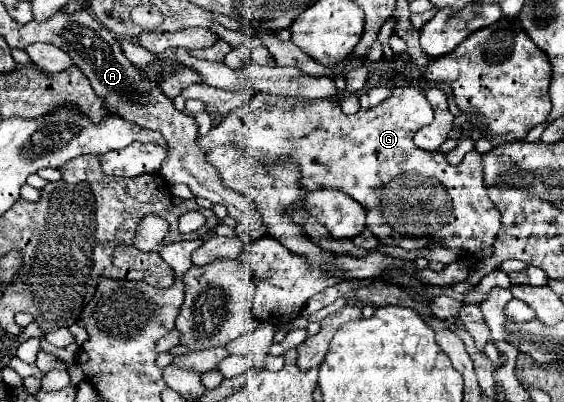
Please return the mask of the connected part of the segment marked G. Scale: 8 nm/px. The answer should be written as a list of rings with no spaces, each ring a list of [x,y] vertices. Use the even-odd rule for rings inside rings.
[[[419,85],[395,87],[383,103],[371,109],[359,109],[355,115],[345,115],[339,103],[331,99],[309,101],[257,93],[241,109],[227,113],[223,121],[209,131],[209,135],[199,137],[199,147],[207,151],[223,143],[237,143],[243,149],[251,149],[253,159],[261,165],[277,165],[283,161],[299,163],[303,189],[339,189],[359,201],[367,211],[367,229],[385,245],[421,249],[427,243],[437,243],[443,247],[463,247],[465,251],[493,247],[501,221],[483,185],[481,155],[473,149],[465,155],[463,163],[453,167],[445,161],[443,153],[427,153],[413,147],[413,135],[431,121],[433,111],[425,97],[425,89]]]

